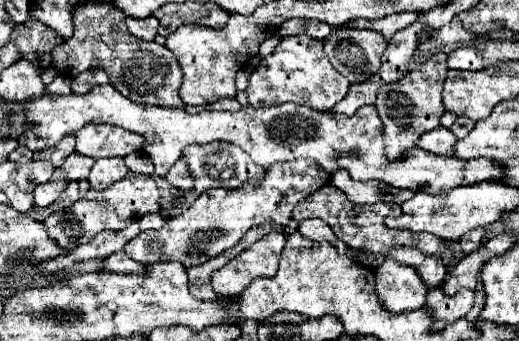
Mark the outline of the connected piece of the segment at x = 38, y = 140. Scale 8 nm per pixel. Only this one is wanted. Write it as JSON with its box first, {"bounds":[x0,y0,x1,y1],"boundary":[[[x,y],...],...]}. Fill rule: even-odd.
{"bounds":[16,85,502,195],"boundary":[[[94,85],[86,95],[70,93],[66,97],[58,95],[40,95],[32,101],[22,103],[26,107],[26,131],[16,141],[20,145],[36,149],[54,147],[66,133],[76,133],[88,123],[108,123],[118,125],[128,131],[140,133],[146,137],[144,151],[152,159],[156,167],[156,175],[166,175],[166,171],[178,161],[182,151],[188,145],[206,145],[212,141],[228,141],[244,149],[254,163],[262,167],[270,167],[278,161],[294,161],[298,157],[314,159],[324,171],[334,173],[336,169],[344,167],[354,179],[370,181],[380,179],[398,189],[410,191],[426,191],[430,195],[446,193],[454,187],[474,185],[480,181],[502,179],[502,165],[494,165],[494,161],[482,159],[458,159],[458,157],[438,157],[434,153],[426,153],[422,149],[414,149],[406,161],[390,163],[384,153],[384,133],[382,121],[376,113],[374,105],[364,105],[358,109],[354,117],[334,117],[330,113],[314,111],[304,105],[282,103],[274,107],[246,107],[238,113],[230,111],[200,111],[200,113],[186,113],[184,109],[170,109],[170,107],[156,107],[156,105],[142,105],[134,103],[112,85]],[[356,149],[360,155],[356,161],[334,161],[334,151],[352,151]]]}

